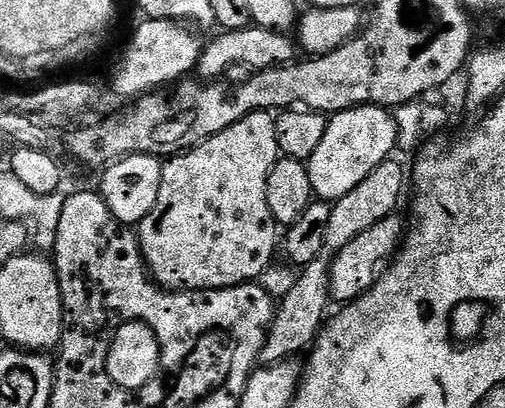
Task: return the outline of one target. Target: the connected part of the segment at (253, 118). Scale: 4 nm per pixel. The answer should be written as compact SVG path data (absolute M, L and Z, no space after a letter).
M251 111L242 117L242 121L222 129L222 133L190 151L171 156L164 163L158 201L138 225L144 266L161 288L170 291L217 291L261 278L259 275L271 265L276 251L278 255L278 224L266 201L266 181L279 158L276 115L270 111Z

